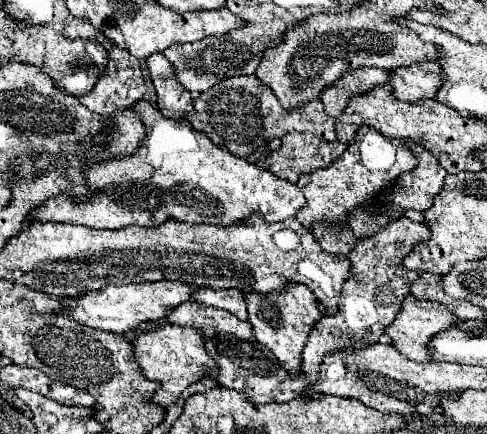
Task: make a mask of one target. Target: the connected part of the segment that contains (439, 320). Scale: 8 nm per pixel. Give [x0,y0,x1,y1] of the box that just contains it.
[385,297,459,361]

